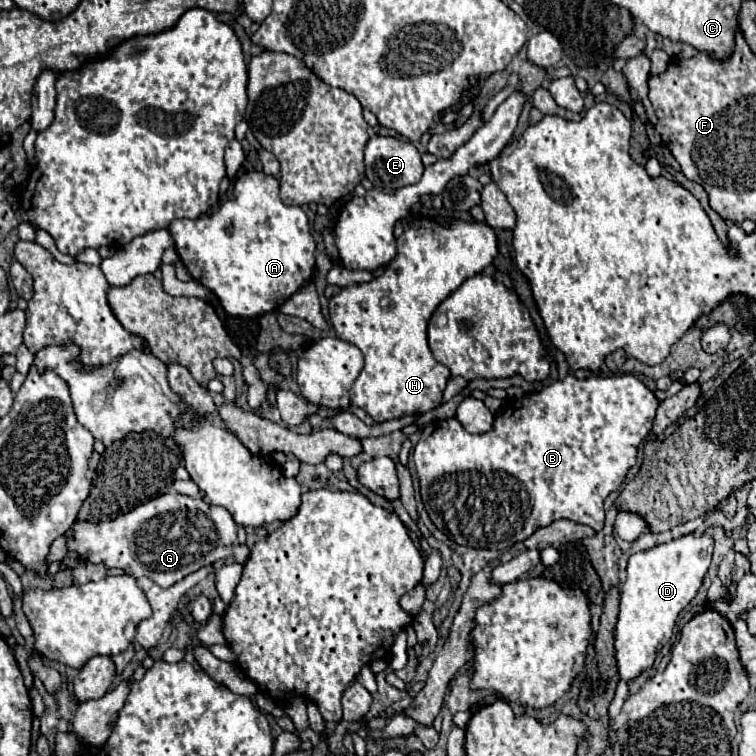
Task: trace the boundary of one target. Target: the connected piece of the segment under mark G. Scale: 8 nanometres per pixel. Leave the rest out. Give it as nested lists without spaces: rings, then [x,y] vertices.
[[[172,490],[162,494],[162,498],[154,498],[154,502],[146,502],[146,506],[138,506],[138,510],[108,522],[74,522],[74,536],[68,540],[68,548],[92,564],[122,568],[134,578],[146,576],[158,586],[170,588],[204,566],[232,554],[238,558],[238,548],[234,548],[236,528],[228,510]]]

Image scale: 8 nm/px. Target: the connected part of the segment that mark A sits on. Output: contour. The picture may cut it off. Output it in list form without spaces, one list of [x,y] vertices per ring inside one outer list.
[[[264,172],[240,174],[230,198],[226,198],[216,212],[196,220],[178,220],[172,226],[168,230],[170,234],[174,232],[172,238],[180,260],[192,278],[214,292],[222,308],[232,316],[256,318],[272,312],[312,280],[316,268],[316,240],[310,234],[308,216],[300,206],[286,206],[280,200],[278,180]]]

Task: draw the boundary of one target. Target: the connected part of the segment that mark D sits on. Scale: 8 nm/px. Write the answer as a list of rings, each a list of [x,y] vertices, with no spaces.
[[[692,532],[630,556],[620,596],[620,616],[614,630],[620,680],[632,680],[642,670],[648,670],[662,646],[668,644],[680,610],[690,604],[702,586],[704,574],[710,568],[712,548],[714,538],[710,534]]]

